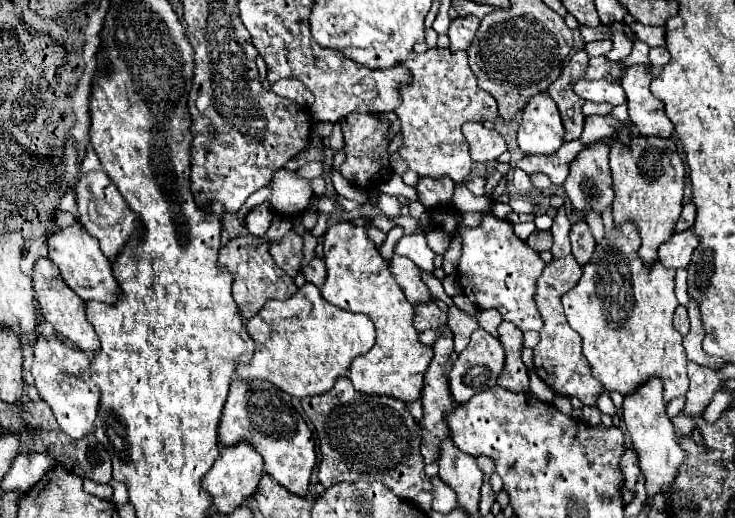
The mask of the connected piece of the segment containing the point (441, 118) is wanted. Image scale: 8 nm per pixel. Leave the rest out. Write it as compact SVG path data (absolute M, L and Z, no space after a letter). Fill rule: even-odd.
M432 48L426 54L410 54L410 60L406 60L406 66L410 68L414 82L408 86L402 86L402 104L396 108L396 114L402 122L402 136L404 146L400 148L400 156L408 162L410 170L418 172L418 176L450 176L454 182L464 182L472 172L472 158L470 148L460 132L460 128L466 122L494 121L499 116L498 104L494 96L490 96L486 90L478 88L476 76L470 70L466 52L452 52L450 48Z

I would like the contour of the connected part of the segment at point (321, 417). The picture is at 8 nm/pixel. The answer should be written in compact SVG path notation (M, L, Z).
M342 376L330 392L304 398L302 408L318 434L322 454L318 480L324 488L338 482L368 480L386 484L402 500L414 500L420 492L434 492L420 454L422 428L400 400L388 396L362 396L354 390L350 380Z

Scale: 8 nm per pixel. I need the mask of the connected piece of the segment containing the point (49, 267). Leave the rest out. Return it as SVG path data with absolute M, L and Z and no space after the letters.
M40 258L34 266L34 274L32 274L32 280L34 280L34 292L38 296L38 302L40 302L40 312L44 316L46 322L52 322L56 332L68 340L72 340L82 352L86 354L96 354L98 348L100 348L100 342L98 342L98 336L92 328L92 324L86 320L86 306L84 306L84 300L80 300L76 296L76 292L72 288L68 288L68 284L62 280L58 268L48 260L48 258Z

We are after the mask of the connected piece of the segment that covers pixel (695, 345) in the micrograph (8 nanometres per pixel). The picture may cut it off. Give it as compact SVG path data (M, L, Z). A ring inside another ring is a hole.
M690 300L690 304L688 304L688 316L690 316L690 332L684 336L686 356L692 362L698 362L702 366L714 368L714 364L718 364L718 360L714 360L712 356L706 356L706 352L702 352L704 332L702 332L702 324L698 320L698 306L694 304L694 300Z

